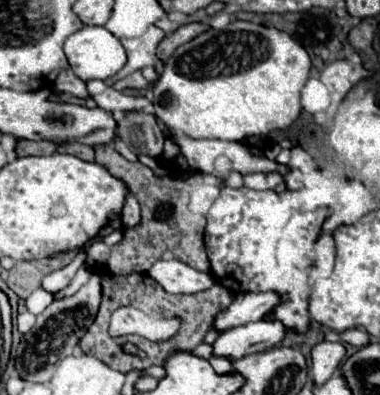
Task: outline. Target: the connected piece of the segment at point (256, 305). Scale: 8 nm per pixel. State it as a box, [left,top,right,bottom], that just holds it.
[214,291,278,331]

